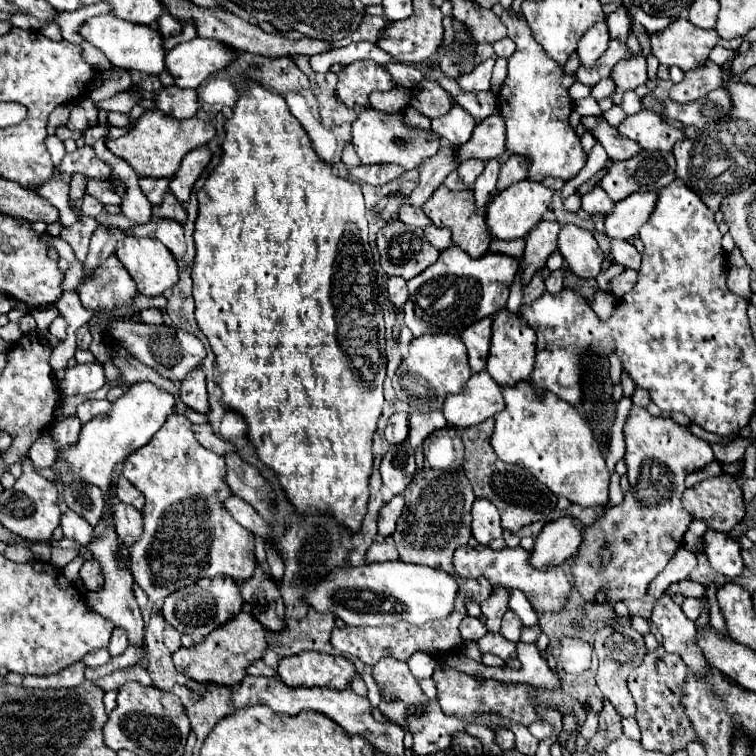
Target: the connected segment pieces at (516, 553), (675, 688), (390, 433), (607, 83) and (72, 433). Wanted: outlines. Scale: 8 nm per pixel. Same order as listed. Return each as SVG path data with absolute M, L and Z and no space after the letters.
M463 545L463 547L459 547L455 551L453 567L455 567L457 575L463 577L463 579L483 577L483 579L487 579L491 583L493 589L497 585L503 585L507 589L507 593L511 593L513 589L523 591L537 615L563 611L565 605L571 599L571 589L573 589L569 575L565 573L565 569L561 565L551 565L551 567L539 569L539 567L533 567L529 559L531 559L531 553L525 551L523 547L515 547L515 549L505 547L501 551L495 551L495 549L487 547L487 545L479 545L475 549L469 547L469 545Z
M661 645L647 653L643 663L629 675L627 689L633 695L633 701L637 705L635 719L641 729L641 747L649 751L661 751L667 755L673 755L675 751L685 749L691 741L697 741L695 727L691 719L685 715L683 709L683 687L687 681L687 667L683 667L683 661L679 661L679 655L667 653Z
M395 413L387 419L385 439L387 443L403 443L407 439L407 413Z
M603 79L603 81L599 81L595 87L591 87L591 97L593 97L593 99L601 99L601 97L611 95L613 91L615 91L613 79Z
M67 417L57 421L53 427L53 441L57 449L61 449L63 445L73 445L79 437L79 429L81 429L81 421L77 417Z

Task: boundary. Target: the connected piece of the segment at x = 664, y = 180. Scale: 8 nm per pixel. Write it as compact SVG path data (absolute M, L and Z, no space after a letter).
M641 151L631 159L613 161L599 187L617 203L637 191L659 191L675 179L675 157L663 151Z

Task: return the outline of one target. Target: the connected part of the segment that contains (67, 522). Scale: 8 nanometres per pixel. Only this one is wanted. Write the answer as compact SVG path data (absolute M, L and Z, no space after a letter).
M67 509L67 513L63 513L61 517L61 529L65 533L67 539L79 543L79 545L87 545L91 541L91 531L93 527L87 525L87 521L83 517L79 517L75 511Z

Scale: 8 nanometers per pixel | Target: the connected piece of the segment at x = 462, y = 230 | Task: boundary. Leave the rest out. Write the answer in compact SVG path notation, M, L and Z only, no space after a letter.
M439 185L433 195L429 197L429 201L423 205L425 215L437 225L437 227L449 227L451 229L451 237L453 243L457 247L461 247L463 251L467 251L471 257L481 257L487 253L489 249L489 233L487 233L487 225L483 215L479 215L475 211L475 201L473 201L473 191L451 191L445 185Z

